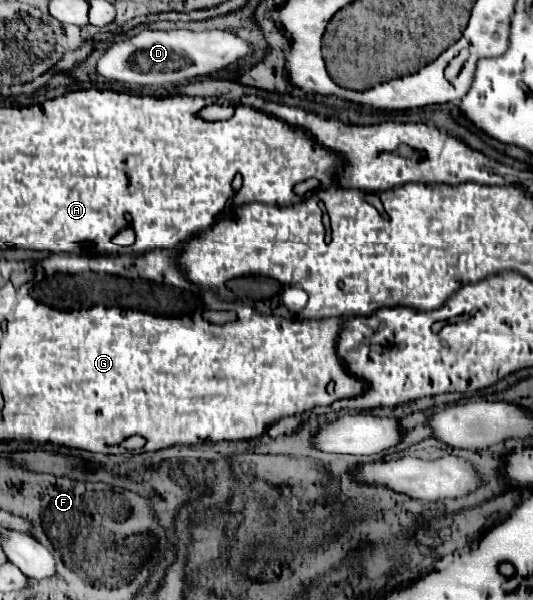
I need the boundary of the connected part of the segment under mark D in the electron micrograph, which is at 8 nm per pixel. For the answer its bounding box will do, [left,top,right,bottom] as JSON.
[96,30,250,86]

